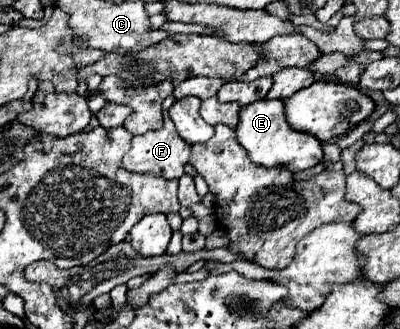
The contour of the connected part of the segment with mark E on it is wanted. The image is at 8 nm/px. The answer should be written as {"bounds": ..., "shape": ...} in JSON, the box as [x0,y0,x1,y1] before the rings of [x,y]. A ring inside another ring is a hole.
{"bounds":[236,99,324,171],"shape":[[[260,99],[242,107],[240,123],[236,127],[236,137],[238,137],[238,143],[248,151],[250,159],[264,167],[282,165],[282,167],[288,167],[290,171],[304,171],[324,159],[322,143],[314,135],[294,131],[288,125],[284,103],[280,99]]]}

